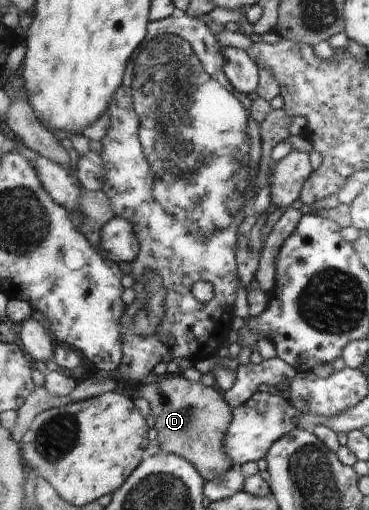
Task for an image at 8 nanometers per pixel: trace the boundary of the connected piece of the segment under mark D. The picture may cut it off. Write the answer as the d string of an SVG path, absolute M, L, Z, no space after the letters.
M184 376L158 377L160 381L154 381L148 385L140 386L140 395L148 401L151 409L150 419L153 420L153 431L159 443L160 451L165 454L177 455L191 462L204 481L214 479L218 475L224 475L230 469L230 458L225 453L225 441L228 429L230 429L230 419L233 419L233 411L230 411L227 400L222 397L216 388L204 386L200 382L186 381Z

